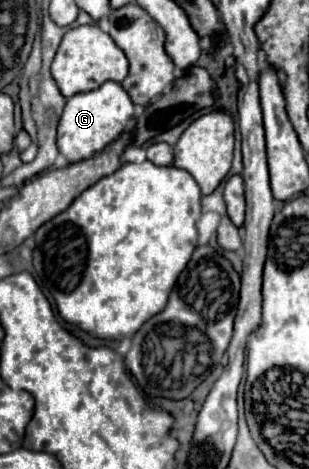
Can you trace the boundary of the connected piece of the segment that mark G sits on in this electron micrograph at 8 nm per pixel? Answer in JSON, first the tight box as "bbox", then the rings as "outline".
{"bbox":[58,82,134,162],"outline":[[[104,82],[100,88],[74,94],[68,98],[64,114],[58,124],[58,150],[68,162],[78,162],[100,152],[114,142],[130,124],[134,116],[134,102],[118,82]]]}

